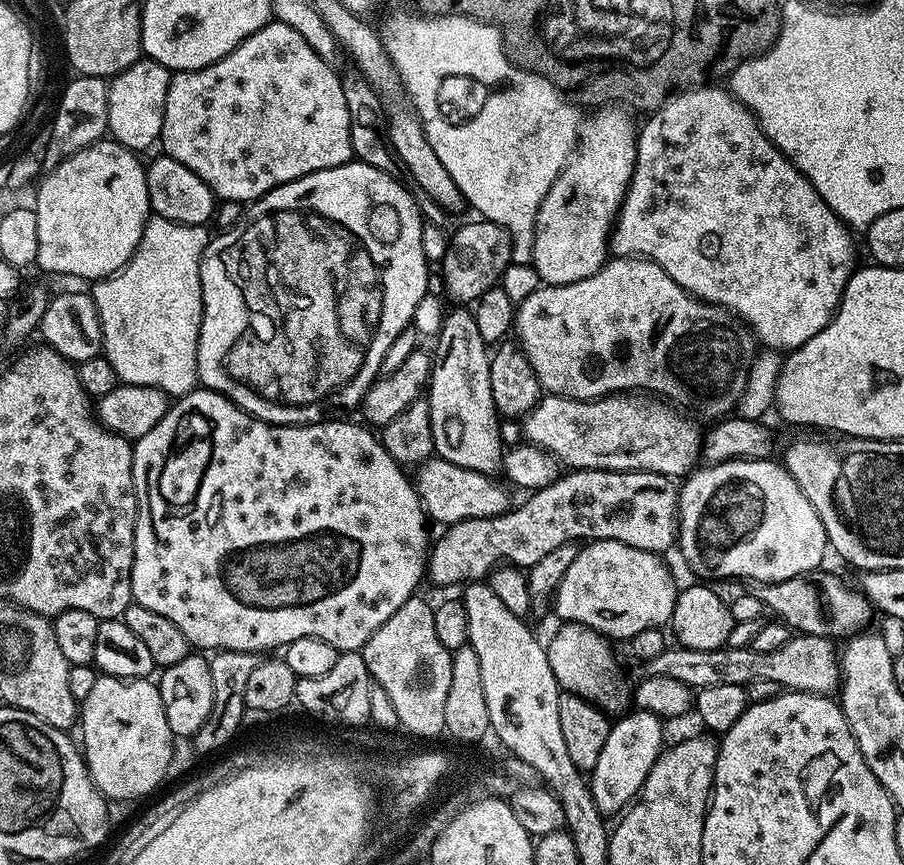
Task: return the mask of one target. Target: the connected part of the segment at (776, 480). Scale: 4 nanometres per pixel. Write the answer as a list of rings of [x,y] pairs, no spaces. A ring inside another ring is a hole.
[[[731,460],[726,464],[704,466],[683,481],[680,488],[678,549],[685,562],[700,575],[697,577],[741,576],[747,582],[773,584],[817,571],[818,565],[814,561],[800,564],[800,559],[804,555],[816,556],[819,552],[829,551],[822,518],[818,518],[814,506],[810,506],[810,498],[802,494],[783,463],[776,461],[775,464],[774,460]]]

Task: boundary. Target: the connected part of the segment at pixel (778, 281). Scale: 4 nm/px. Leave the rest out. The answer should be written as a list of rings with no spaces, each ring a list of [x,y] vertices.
[[[720,86],[695,88],[693,92],[677,92],[647,117],[649,120],[645,122],[644,128],[642,124],[636,142],[636,168],[632,172],[632,181],[624,193],[623,203],[610,233],[610,252],[616,258],[652,260],[687,292],[736,313],[752,329],[761,345],[772,350],[795,350],[810,342],[814,334],[826,327],[840,307],[846,282],[852,277],[858,264],[856,248],[852,245],[853,233],[837,216],[836,211],[821,198],[818,190],[814,190],[812,183],[784,157],[783,152],[777,150],[775,144],[760,129],[760,121],[744,105],[737,103],[735,97],[725,89],[724,92]]]

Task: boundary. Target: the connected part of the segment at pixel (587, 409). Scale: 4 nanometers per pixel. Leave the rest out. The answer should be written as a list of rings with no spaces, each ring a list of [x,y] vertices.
[[[615,394],[599,400],[569,400],[564,396],[545,395],[523,417],[523,439],[543,448],[561,465],[569,464],[567,467],[572,470],[593,468],[607,472],[653,472],[669,478],[687,477],[702,456],[701,429],[696,429],[691,419],[683,418],[667,403],[654,398],[635,400],[634,397]]]

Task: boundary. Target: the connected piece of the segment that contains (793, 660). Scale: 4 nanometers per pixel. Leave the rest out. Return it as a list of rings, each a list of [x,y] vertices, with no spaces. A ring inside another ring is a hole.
[[[793,635],[786,646],[774,652],[759,652],[747,648],[715,648],[714,650],[690,650],[679,646],[665,647],[658,658],[647,661],[646,672],[650,676],[676,678],[693,690],[706,686],[747,686],[755,680],[778,682],[781,689],[794,692],[817,692],[827,696],[839,689],[842,681],[837,661],[834,659],[833,641],[827,636]]]

